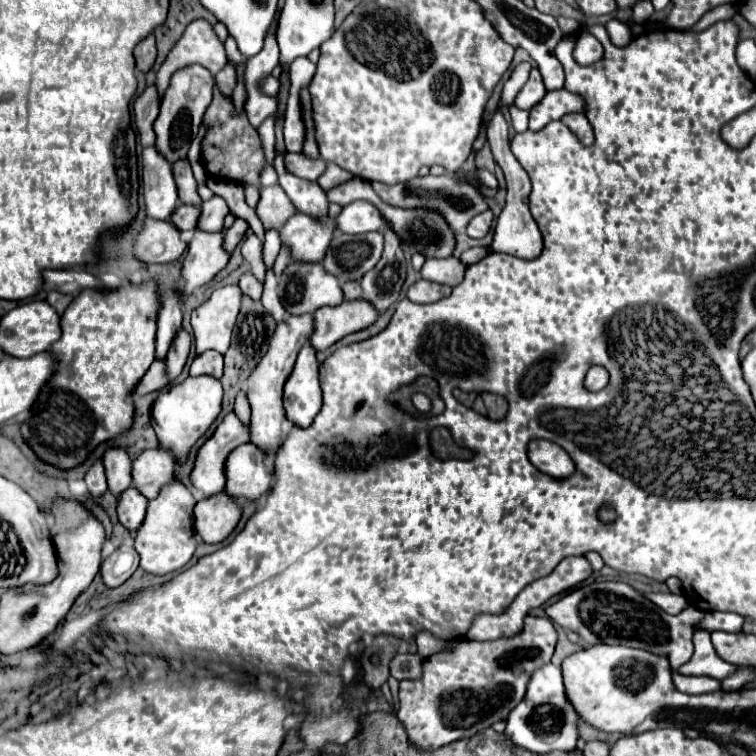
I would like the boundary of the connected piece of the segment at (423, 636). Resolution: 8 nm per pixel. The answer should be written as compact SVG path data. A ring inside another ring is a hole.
M422 631L422 633L418 633L416 643L418 643L418 653L420 653L422 657L430 657L430 655L438 653L440 649L444 649L448 641L440 641L440 639L428 635L426 631Z

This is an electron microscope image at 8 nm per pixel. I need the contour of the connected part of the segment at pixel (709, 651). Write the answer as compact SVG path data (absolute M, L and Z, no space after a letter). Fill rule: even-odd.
M696 629L696 633L694 633L694 655L678 671L682 675L708 675L714 679L726 679L730 673L734 673L738 669L740 669L738 665L724 663L716 655L716 651L710 643L710 631Z

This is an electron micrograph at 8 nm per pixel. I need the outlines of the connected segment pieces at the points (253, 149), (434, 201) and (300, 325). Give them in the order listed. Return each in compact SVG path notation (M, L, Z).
M214 87L214 97L204 113L202 125L206 127L206 135L200 141L200 155L206 171L214 177L224 177L240 185L254 185L256 189L262 189L260 173L268 161L264 155L262 139L256 127L250 125L246 111L238 111L232 97L226 97L218 87Z
M454 175L414 177L414 179L406 181L406 183L396 183L392 187L388 187L386 183L376 183L376 181L372 185L374 185L374 191L380 195L380 199L384 203L392 205L392 207L400 207L400 209L418 209L418 207L422 207L422 209L430 209L430 211L440 213L454 233L462 233L466 229L468 221L474 215L478 215L478 213L488 209L488 203L480 195L480 191L474 189L470 183L454 177Z
M290 315L286 321L280 321L276 325L276 331L270 339L270 349L264 355L264 359L258 363L254 373L246 381L248 401L252 407L252 419L250 419L250 443L260 447L266 453L266 463L272 463L276 449L286 439L286 411L282 405L282 389L284 381L288 379L296 355L302 345L308 343L308 335L312 333L312 315Z

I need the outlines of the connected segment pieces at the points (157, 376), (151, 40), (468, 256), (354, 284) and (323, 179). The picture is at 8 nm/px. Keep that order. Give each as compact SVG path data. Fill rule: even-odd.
M154 361L146 375L140 379L140 383L132 389L132 397L142 397L146 393L152 393L156 389L162 389L168 385L168 379L164 375L164 361Z
M150 33L146 39L142 39L142 41L136 45L134 57L136 57L136 67L138 67L142 73L146 73L146 71L152 67L154 59L156 59L156 37L154 37L154 33Z
M472 247L472 249L468 249L468 251L464 251L464 253L460 255L460 261L462 261L464 265L472 265L472 263L480 261L486 253L490 253L488 247Z
M346 281L342 285L342 291L344 291L344 299L358 299L362 295L360 281Z
M328 163L326 173L320 175L320 179L318 179L318 185L320 185L324 191L328 191L330 187L334 187L334 185L338 185L338 183L342 183L342 181L348 181L348 179L352 179L352 177L354 177L354 175L348 175L344 169L336 167L334 163Z

